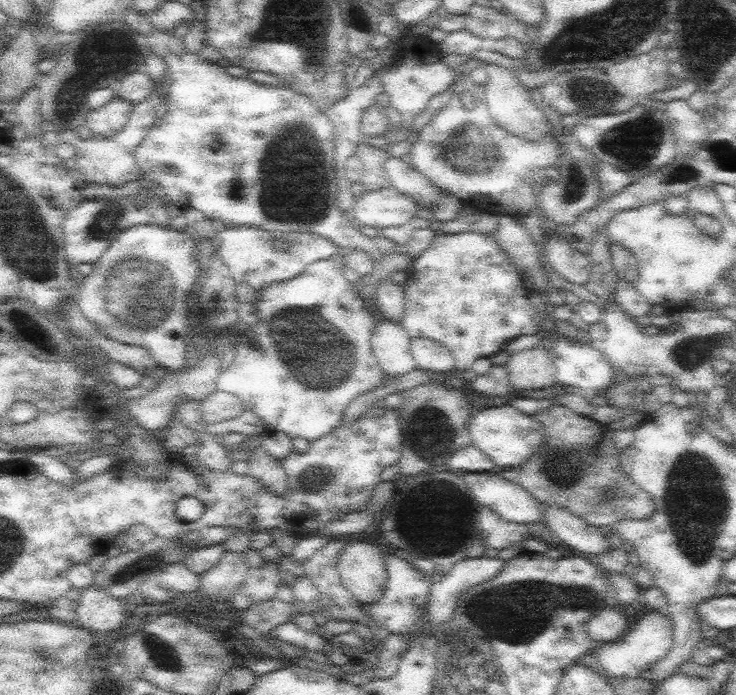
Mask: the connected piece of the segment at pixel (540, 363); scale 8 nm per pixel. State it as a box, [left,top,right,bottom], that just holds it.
[503,344,557,392]

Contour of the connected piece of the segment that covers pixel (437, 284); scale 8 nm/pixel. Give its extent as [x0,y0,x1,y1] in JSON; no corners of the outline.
[401,232,541,372]

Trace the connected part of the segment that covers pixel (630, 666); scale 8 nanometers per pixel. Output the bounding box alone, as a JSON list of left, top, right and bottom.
[593,612,673,678]

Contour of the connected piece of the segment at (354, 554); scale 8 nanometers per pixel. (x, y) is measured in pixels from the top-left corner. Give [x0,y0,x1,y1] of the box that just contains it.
[337,538,387,606]

